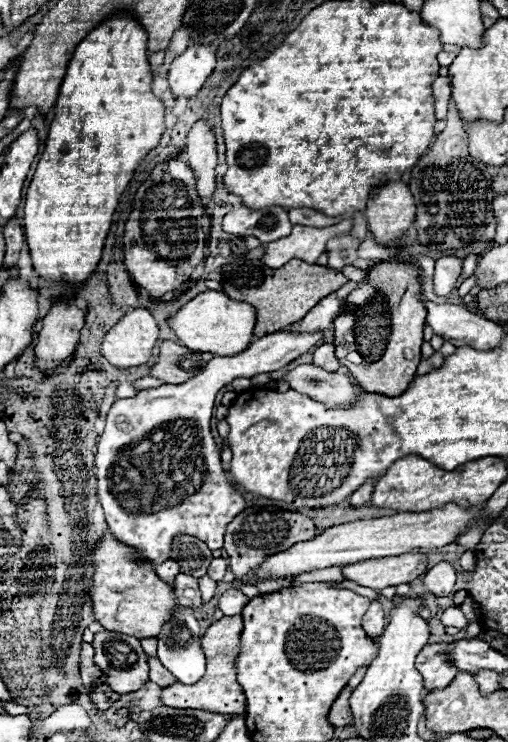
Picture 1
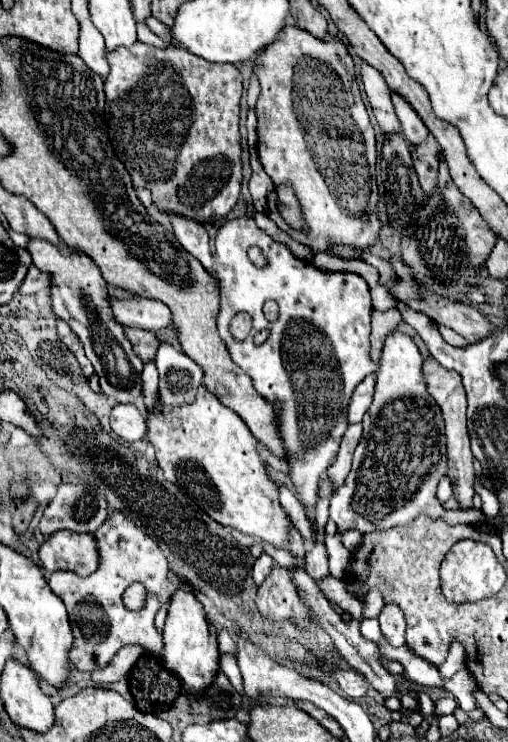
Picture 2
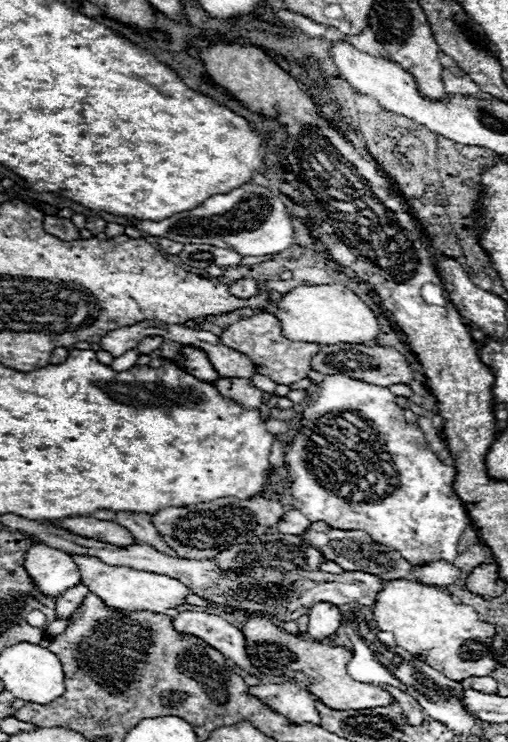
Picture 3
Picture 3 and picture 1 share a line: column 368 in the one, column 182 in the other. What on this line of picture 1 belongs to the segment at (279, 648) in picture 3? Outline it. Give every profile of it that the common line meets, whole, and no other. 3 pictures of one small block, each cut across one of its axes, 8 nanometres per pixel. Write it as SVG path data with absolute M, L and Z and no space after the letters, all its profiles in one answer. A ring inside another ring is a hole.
M224 616L218 622L214 622L202 636L202 650L206 652L206 674L192 686L184 684L172 684L162 690L162 702L170 708L196 708L196 710L208 710L218 714L240 714L244 716L244 692L240 690L240 684L236 682L236 668L232 662L236 660L236 654L240 654L240 630L242 630L242 616Z

